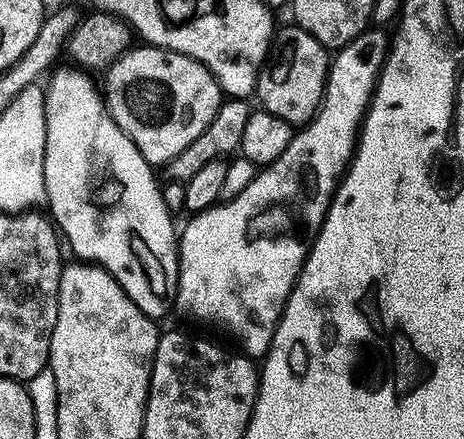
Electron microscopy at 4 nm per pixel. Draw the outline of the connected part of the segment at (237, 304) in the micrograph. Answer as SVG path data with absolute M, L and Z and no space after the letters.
M372 27L368 32L364 33L358 39L354 39L342 50L339 50L331 58L330 68L328 71L328 87L324 102L320 108L320 113L309 125L303 126L293 136L290 147L286 147L286 155L282 155L282 159L278 159L272 165L267 166L260 171L254 181L250 183L246 191L242 191L237 197L225 200L214 209L207 209L204 213L195 214L191 218L192 222L188 226L183 226L182 236L179 238L180 247L180 293L176 297L176 303L179 312L184 312L186 316L193 317L196 321L205 321L208 325L217 325L220 329L225 329L228 333L233 333L240 340L240 345L245 354L252 359L267 358L268 352L272 350L274 343L274 335L280 326L282 315L288 306L288 300L296 289L296 285L300 281L300 272L304 269L304 264L308 261L310 252L310 239L315 239L320 233L318 223L318 209L304 209L304 197L306 201L312 201L312 197L308 195L308 189L316 187L316 179L318 177L318 167L322 167L322 159L330 159L330 157L355 157L356 147L360 144L360 131L364 127L364 118L368 115L368 109L372 106L372 99L376 95L376 84L380 81L380 73L384 70L384 65L388 61L388 50L390 48L390 37L383 28Z

